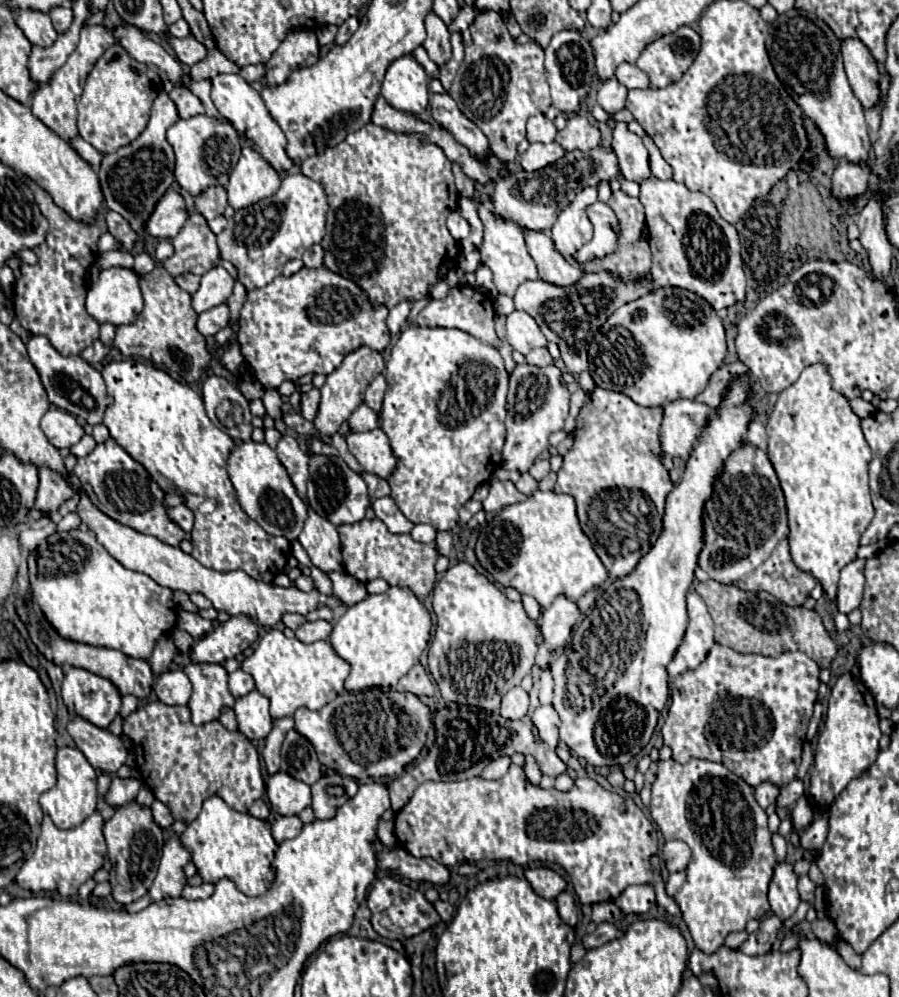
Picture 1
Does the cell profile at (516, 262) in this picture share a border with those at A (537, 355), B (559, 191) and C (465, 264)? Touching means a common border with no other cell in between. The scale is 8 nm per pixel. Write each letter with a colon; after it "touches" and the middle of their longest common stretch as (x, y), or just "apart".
A: apart
B: touches (504, 216)
C: touches (480, 255)

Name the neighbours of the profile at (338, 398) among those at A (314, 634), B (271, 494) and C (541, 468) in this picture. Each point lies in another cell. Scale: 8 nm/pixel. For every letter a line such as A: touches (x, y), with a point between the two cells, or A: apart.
A: apart
B: apart
C: apart

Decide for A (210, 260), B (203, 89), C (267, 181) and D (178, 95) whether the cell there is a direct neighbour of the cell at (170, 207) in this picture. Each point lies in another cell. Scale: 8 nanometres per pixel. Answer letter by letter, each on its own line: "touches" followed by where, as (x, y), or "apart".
A: touches (181, 229)
B: apart
C: apart
D: apart

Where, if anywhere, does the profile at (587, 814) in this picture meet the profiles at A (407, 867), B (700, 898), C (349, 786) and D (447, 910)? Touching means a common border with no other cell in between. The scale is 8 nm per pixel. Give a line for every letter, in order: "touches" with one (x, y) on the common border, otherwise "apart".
A: touches (422, 857)
B: touches (652, 821)
C: apart
D: apart

